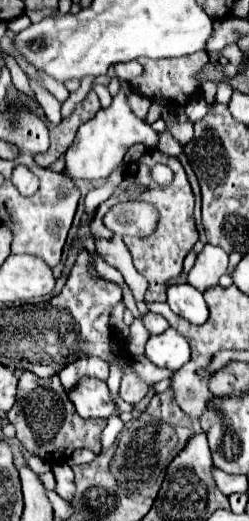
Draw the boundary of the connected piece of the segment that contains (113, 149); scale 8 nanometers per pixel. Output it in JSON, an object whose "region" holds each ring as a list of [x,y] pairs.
{"region":[[[122,84],[118,94],[112,98],[112,104],[108,108],[100,108],[96,116],[88,122],[84,122],[78,128],[78,134],[72,142],[72,148],[66,152],[66,168],[64,174],[82,180],[98,180],[98,178],[108,178],[116,168],[122,166],[122,158],[126,150],[140,142],[146,148],[152,148],[158,140],[158,134],[140,118],[134,116],[134,112],[128,106],[128,94],[132,92],[130,84]]]}

